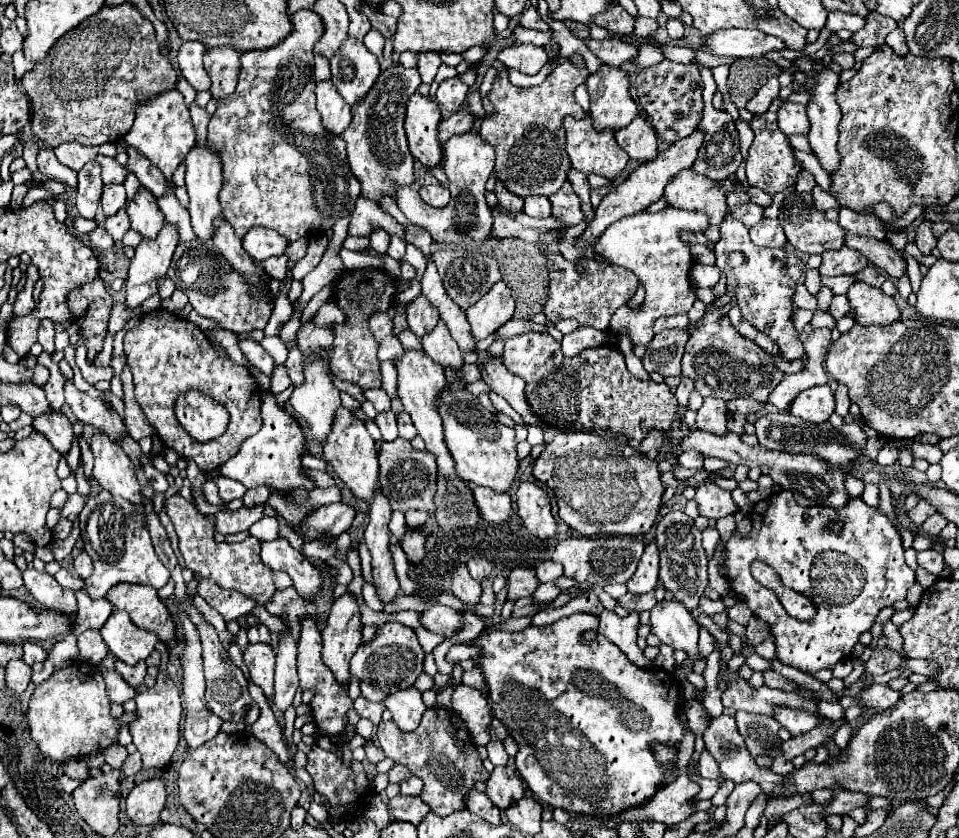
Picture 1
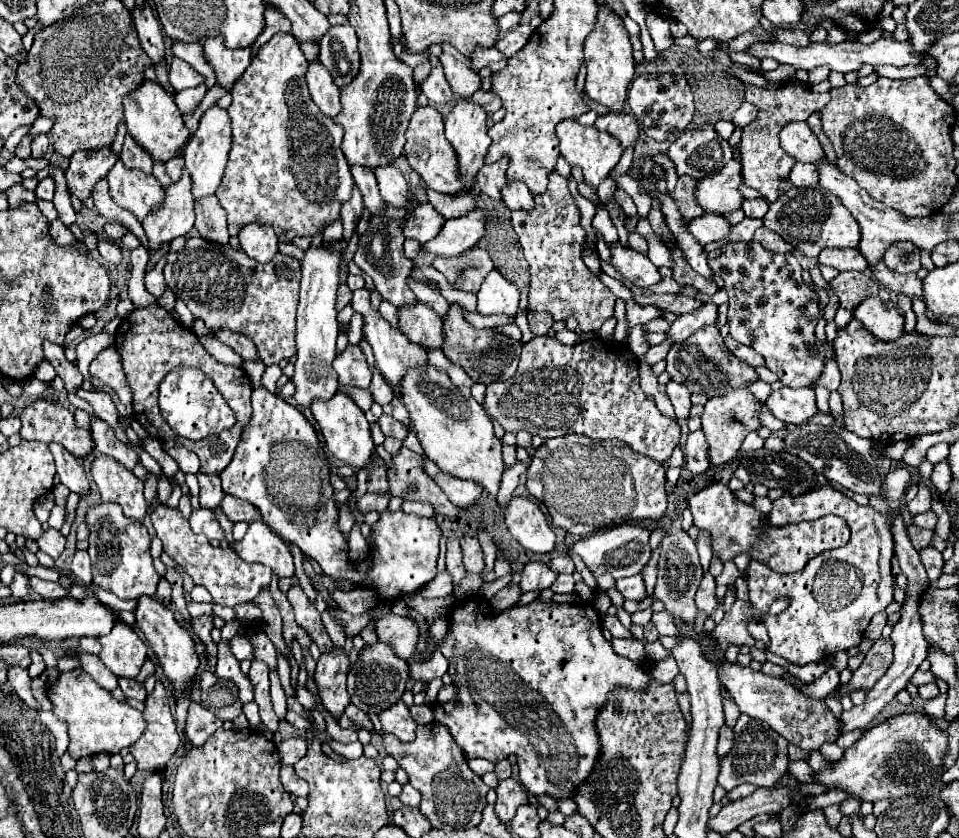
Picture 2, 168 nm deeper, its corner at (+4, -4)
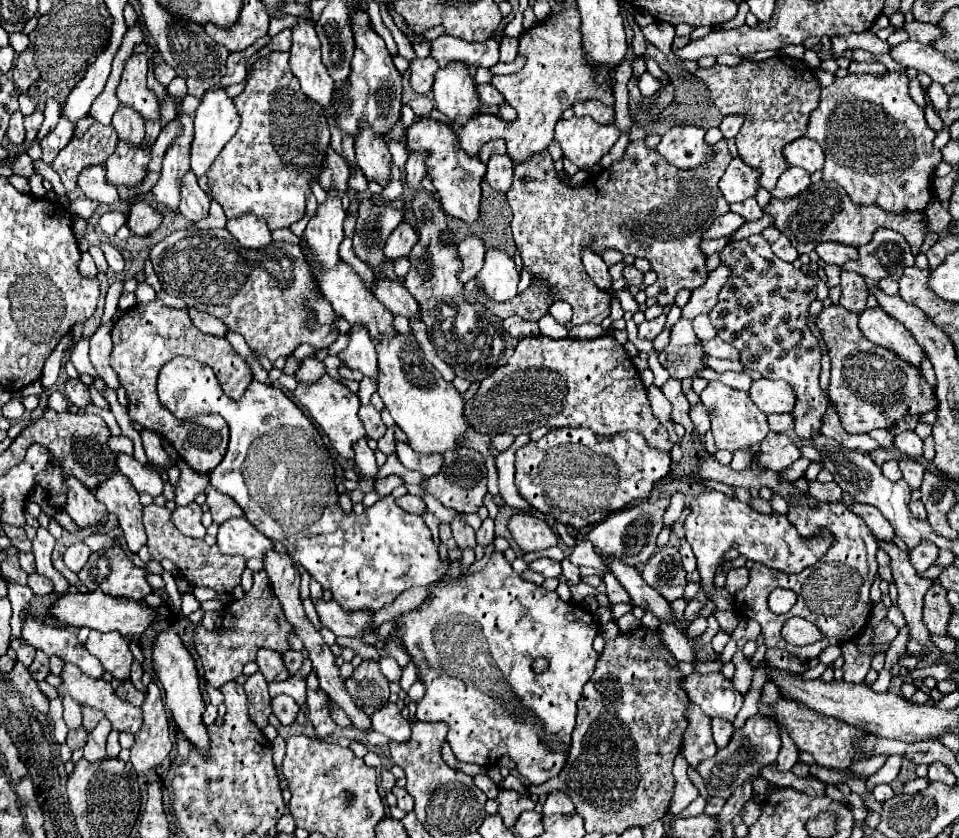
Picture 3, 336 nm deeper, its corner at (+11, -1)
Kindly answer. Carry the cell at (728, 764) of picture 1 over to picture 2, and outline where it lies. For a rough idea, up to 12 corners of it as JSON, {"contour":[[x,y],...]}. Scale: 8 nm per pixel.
{"contour":[[728,725],[720,729],[718,749],[720,759],[730,753],[734,734]]}

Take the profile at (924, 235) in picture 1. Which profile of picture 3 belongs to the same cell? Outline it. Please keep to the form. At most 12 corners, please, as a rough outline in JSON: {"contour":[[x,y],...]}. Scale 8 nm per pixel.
{"contour":[[879,228],[857,262],[843,264],[869,280],[899,280],[915,258],[907,240]]}

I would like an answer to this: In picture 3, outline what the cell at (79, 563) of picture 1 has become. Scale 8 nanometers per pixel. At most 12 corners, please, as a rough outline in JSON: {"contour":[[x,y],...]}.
{"contour":[[79,542],[65,550],[67,568],[79,572],[89,560],[91,550]]}

